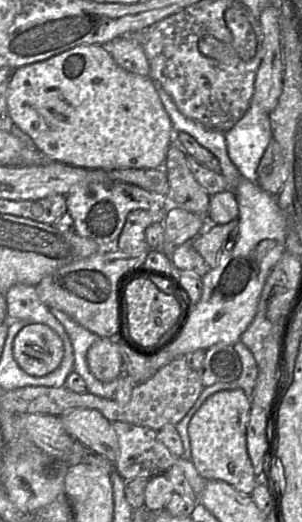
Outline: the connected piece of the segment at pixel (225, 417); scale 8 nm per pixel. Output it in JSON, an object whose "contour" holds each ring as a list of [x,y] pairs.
{"contour":[[[242,389],[220,391],[210,396],[193,415],[188,425],[191,462],[205,480],[219,480],[231,485],[237,492],[251,496],[258,485],[246,448],[246,427],[249,421],[251,399]]]}

